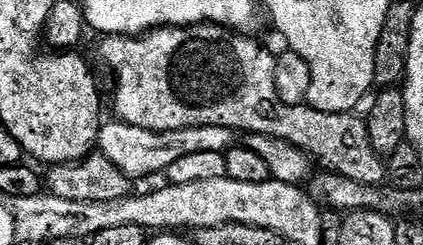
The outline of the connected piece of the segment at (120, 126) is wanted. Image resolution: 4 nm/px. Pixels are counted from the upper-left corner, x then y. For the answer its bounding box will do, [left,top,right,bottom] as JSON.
[98,119,238,179]

